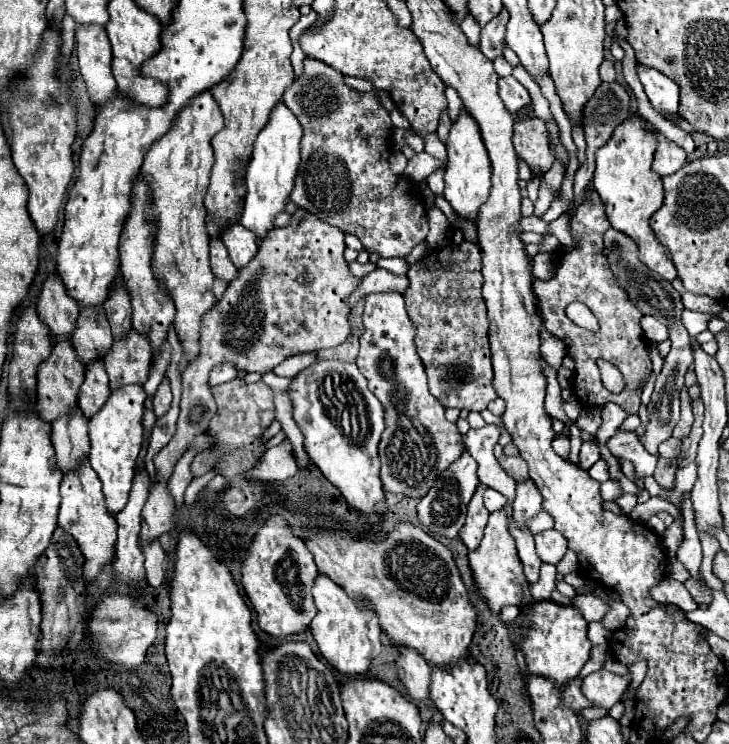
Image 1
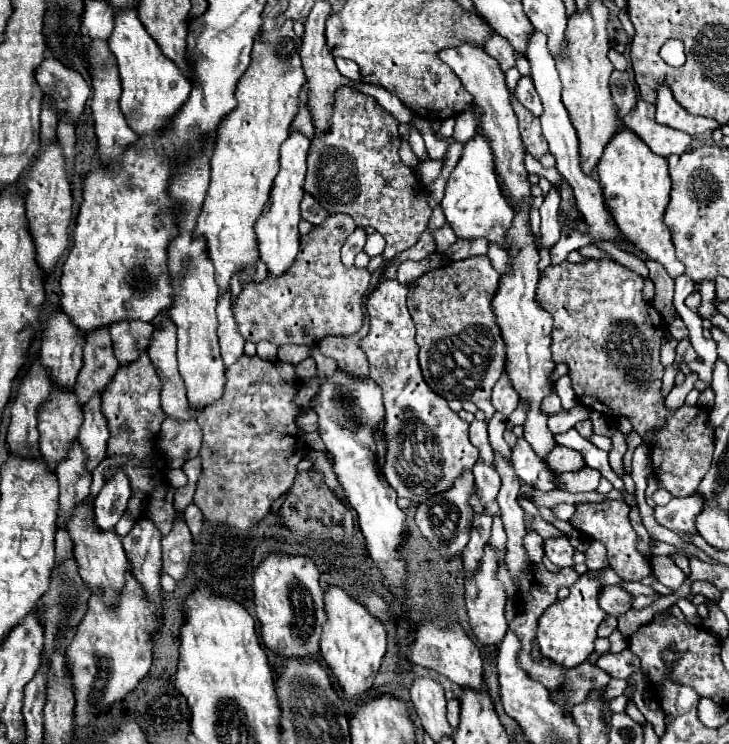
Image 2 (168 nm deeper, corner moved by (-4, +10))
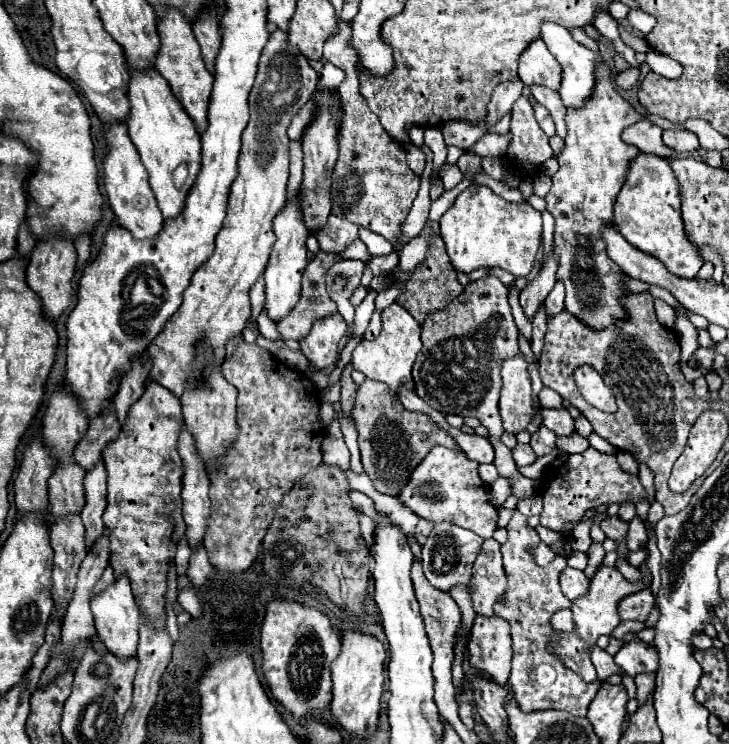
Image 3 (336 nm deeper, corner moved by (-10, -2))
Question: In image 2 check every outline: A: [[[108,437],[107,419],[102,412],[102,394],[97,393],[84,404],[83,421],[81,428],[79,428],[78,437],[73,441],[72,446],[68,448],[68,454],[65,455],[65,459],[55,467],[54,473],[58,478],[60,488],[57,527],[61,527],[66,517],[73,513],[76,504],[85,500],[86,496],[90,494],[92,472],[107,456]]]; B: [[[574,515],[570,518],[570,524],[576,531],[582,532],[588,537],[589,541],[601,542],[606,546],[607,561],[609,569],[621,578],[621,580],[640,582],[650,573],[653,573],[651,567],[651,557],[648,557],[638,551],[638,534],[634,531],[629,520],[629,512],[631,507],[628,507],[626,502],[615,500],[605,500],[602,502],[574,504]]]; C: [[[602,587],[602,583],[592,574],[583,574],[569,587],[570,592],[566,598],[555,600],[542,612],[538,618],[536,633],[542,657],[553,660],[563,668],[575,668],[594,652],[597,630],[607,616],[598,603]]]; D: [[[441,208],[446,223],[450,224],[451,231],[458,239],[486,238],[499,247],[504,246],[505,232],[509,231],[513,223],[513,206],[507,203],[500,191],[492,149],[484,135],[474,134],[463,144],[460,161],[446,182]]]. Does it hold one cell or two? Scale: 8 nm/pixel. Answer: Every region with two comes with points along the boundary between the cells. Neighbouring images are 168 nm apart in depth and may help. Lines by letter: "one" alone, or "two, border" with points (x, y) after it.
A: two, border (77, 438), (86, 457), (85, 467), (91, 473)
B: one
C: one
D: one

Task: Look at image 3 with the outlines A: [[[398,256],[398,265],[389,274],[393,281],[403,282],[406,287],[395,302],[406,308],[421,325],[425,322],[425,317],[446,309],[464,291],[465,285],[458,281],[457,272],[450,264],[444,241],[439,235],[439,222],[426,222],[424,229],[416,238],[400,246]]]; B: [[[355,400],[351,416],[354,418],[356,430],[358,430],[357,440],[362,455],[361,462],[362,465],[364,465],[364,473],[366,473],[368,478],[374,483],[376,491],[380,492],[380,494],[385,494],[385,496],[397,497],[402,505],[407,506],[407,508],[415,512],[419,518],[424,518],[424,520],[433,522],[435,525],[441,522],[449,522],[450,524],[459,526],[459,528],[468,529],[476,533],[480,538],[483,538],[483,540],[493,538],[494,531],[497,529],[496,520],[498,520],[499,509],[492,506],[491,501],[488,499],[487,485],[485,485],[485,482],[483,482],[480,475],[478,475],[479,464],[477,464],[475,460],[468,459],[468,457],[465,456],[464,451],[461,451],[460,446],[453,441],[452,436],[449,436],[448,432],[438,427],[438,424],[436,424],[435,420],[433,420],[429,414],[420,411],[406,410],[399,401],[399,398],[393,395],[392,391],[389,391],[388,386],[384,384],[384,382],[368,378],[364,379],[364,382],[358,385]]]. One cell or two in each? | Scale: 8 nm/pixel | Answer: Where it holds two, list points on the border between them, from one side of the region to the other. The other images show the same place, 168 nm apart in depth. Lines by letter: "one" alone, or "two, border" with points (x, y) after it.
A: two, border (438, 235), (434, 234), (429, 239), (427, 252), (412, 269), (403, 271), (397, 267)
B: two, border (460, 451), (443, 445), (436, 445), (410, 473), (407, 482), (397, 497)

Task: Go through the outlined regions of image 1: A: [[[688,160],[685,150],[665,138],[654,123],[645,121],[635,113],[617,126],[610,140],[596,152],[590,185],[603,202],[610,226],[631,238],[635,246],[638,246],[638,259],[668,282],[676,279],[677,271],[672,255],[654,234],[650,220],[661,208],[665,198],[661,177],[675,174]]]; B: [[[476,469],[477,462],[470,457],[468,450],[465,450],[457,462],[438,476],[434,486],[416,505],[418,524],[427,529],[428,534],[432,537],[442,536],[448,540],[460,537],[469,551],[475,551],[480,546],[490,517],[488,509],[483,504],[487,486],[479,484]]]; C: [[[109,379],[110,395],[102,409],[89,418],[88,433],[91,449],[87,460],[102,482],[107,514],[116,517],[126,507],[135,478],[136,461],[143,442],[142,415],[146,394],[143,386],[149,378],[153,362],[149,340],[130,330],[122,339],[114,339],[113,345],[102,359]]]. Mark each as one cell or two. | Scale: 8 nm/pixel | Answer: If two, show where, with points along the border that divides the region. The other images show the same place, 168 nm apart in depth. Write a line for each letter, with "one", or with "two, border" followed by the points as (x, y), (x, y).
A: two, border (645, 121), (643, 126), (654, 135), (655, 139), (651, 167), (661, 176)
B: two, border (479, 484), (467, 504), (466, 516), (464, 523), (459, 529), (459, 536)
C: two, border (142, 387), (136, 384), (128, 384), (111, 391)

